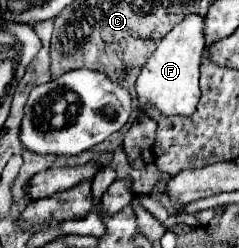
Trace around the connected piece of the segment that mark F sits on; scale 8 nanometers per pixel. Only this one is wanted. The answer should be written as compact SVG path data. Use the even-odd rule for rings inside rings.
M187 16L187 20L179 22L155 48L155 52L149 56L147 64L141 68L141 74L137 78L137 96L139 96L139 108L137 114L145 114L145 104L151 108L163 112L163 114L181 114L189 116L195 112L195 106L199 102L201 90L199 90L199 62L201 52L205 46L203 40L203 20L201 16Z

